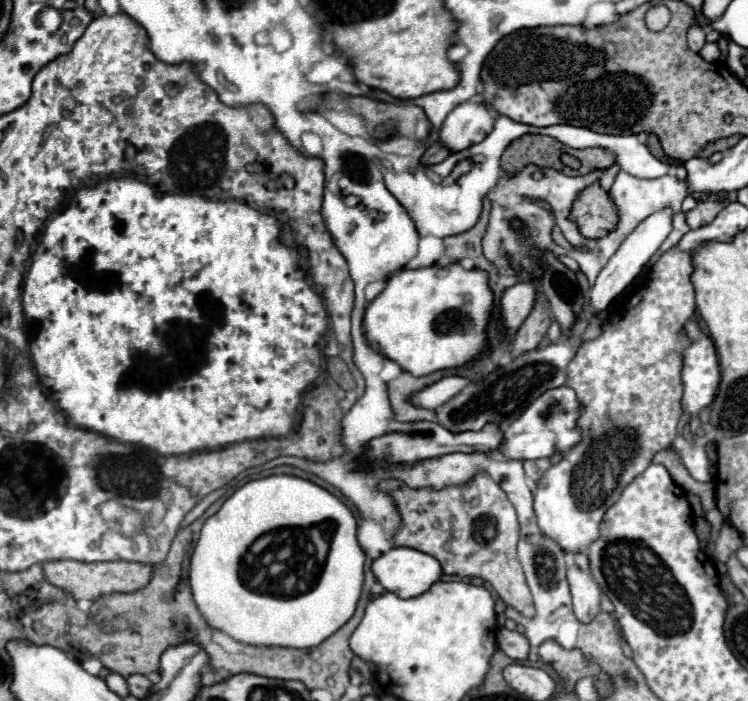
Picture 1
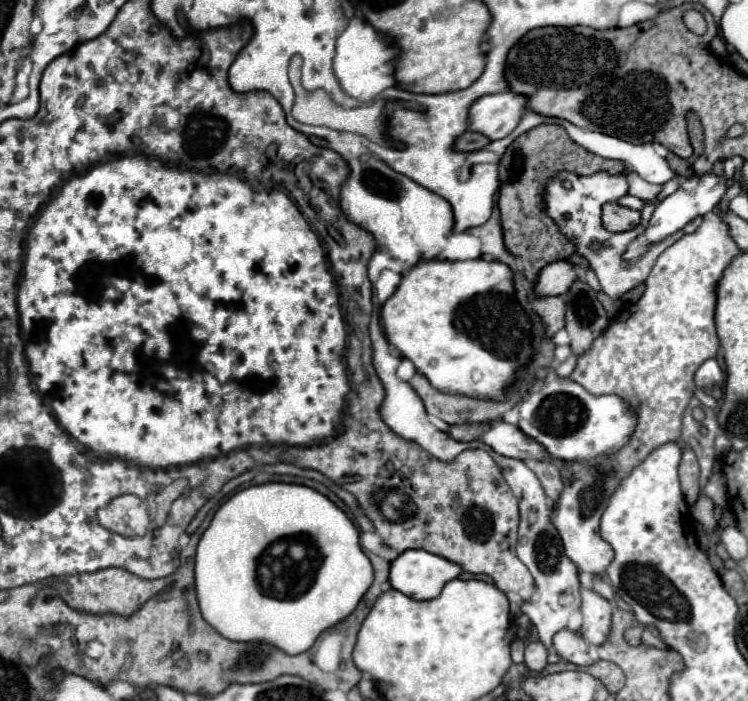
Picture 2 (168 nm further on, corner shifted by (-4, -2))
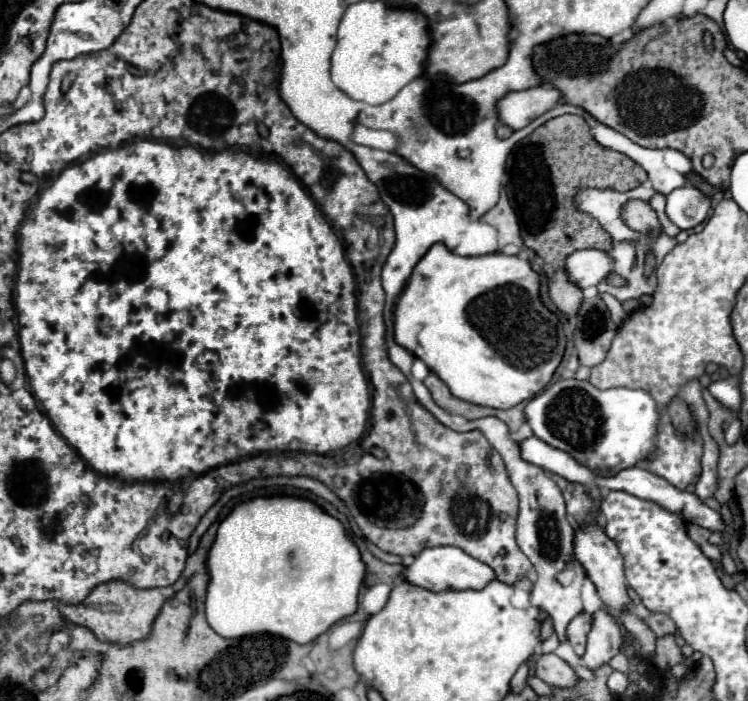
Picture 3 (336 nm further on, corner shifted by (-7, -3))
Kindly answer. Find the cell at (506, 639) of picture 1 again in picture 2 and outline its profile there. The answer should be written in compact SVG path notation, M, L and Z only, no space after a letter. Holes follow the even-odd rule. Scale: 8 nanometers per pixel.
M528 641L524 649L524 663L530 671L542 671L546 667L546 647L540 641Z

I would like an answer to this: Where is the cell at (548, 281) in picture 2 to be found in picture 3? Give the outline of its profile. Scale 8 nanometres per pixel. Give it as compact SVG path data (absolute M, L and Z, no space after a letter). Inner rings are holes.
M587 248L577 250L567 258L567 274L569 280L579 288L597 286L613 272L613 258L607 250Z

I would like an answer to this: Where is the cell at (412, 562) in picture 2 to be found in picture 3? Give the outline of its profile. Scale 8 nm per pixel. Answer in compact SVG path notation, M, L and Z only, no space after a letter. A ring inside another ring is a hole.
M439 546L439 548L427 548L419 556L415 556L415 562L411 566L407 566L405 578L407 578L407 582L427 588L431 592L467 590L467 588L481 590L495 578L495 572L487 564L471 558L469 554L465 554L463 550L459 550L455 546Z

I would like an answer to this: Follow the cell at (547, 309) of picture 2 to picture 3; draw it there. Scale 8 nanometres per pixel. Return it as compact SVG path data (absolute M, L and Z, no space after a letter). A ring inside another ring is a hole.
M563 114L551 118L539 126L531 136L523 138L511 152L507 160L509 184L507 196L517 212L523 240L541 258L545 258L545 272L549 274L549 294L565 316L573 316L581 302L583 290L575 286L565 272L565 258L579 248L603 248L613 246L613 238L605 232L595 218L583 214L575 208L575 194L579 188L611 188L611 190L631 190L647 180L647 174L625 154L607 150L591 138L591 130L581 116Z

